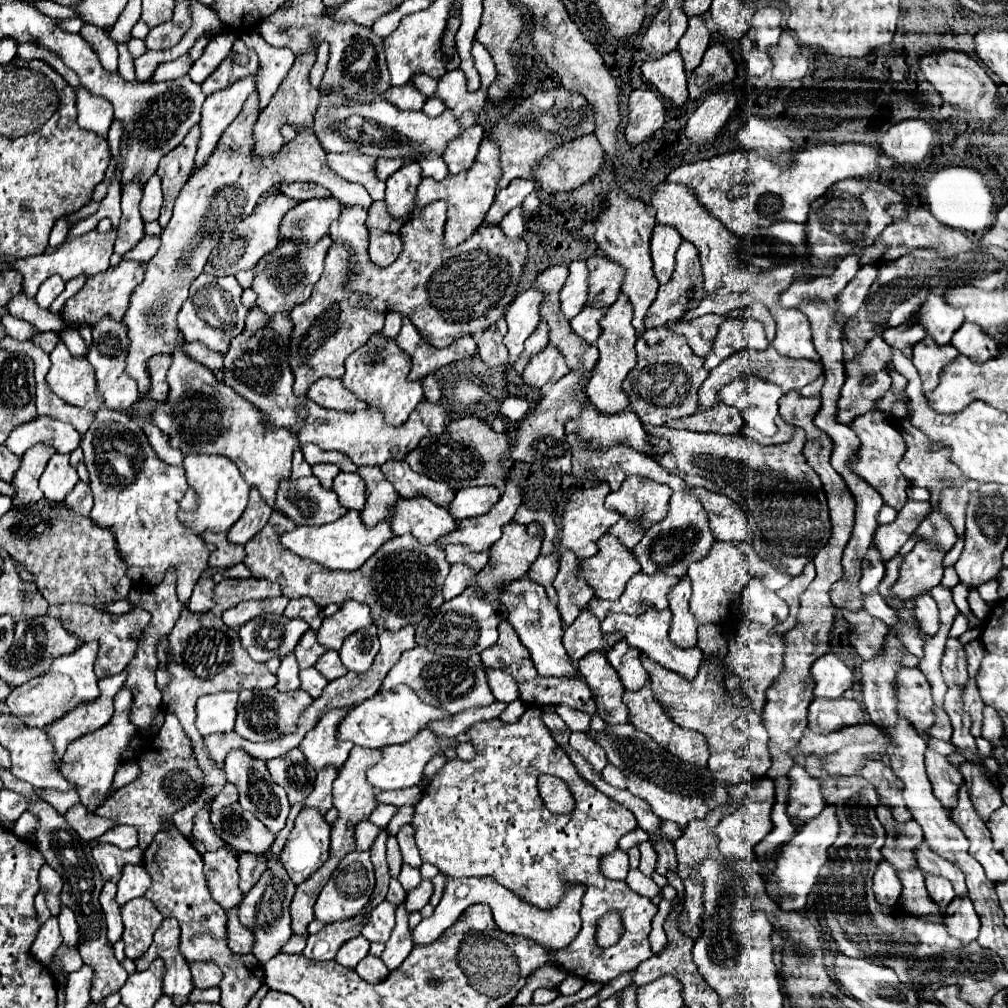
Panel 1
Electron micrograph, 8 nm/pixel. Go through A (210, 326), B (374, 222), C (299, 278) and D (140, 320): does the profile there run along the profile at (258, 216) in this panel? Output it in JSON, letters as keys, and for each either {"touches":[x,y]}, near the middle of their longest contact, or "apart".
{"A":{"touches":[217,275]},"B":"apart","C":{"touches":[265,254]},"D":{"touches":[235,227]}}

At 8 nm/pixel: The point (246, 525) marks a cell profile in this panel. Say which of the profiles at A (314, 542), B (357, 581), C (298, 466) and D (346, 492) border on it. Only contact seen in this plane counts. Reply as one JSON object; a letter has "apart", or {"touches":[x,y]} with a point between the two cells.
{"A":"apart","B":{"touches":[261,529]},"C":"apart","D":"apart"}

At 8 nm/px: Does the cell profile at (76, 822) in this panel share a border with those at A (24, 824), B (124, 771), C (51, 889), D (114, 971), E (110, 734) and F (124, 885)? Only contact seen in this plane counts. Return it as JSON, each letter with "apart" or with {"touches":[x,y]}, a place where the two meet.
{"A":"apart","B":"apart","C":"apart","D":{"touches":[75,830]},"E":{"touches":[86,807]},"F":"apart"}

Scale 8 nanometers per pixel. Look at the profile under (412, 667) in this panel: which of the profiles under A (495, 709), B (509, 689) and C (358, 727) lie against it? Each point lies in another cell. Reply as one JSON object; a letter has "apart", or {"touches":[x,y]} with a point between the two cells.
{"A":{"touches":[473,707]},"B":{"touches":[489,684]},"C":{"touches":[418,696]}}

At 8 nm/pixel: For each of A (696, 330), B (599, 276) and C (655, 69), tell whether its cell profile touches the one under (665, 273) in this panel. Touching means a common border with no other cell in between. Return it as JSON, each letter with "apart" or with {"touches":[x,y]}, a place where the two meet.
{"A":"apart","B":"apart","C":"apart"}

